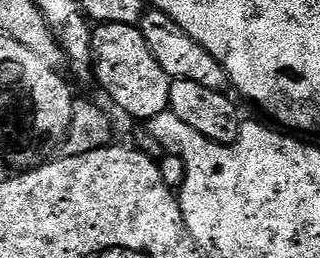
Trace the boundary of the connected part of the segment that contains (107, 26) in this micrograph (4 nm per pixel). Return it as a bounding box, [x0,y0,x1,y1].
[92,23,172,121]

